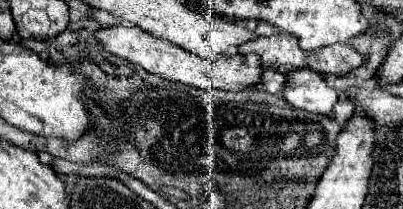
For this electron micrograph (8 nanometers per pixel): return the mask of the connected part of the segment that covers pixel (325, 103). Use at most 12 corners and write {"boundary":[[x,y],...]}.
{"boundary":[[308,67],[288,71],[286,103],[332,113],[338,93]]}

